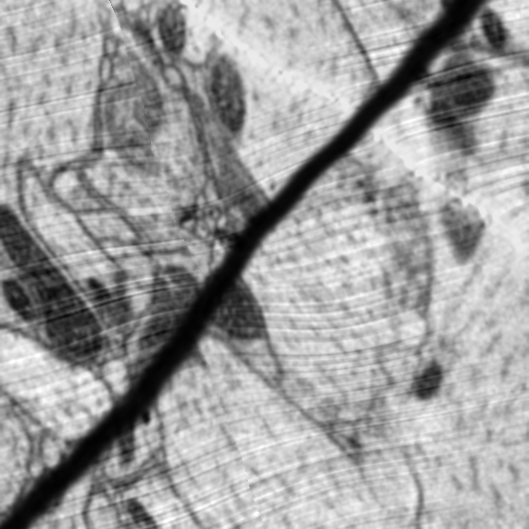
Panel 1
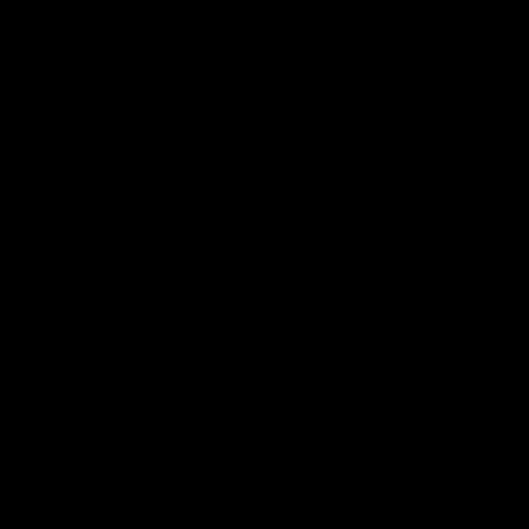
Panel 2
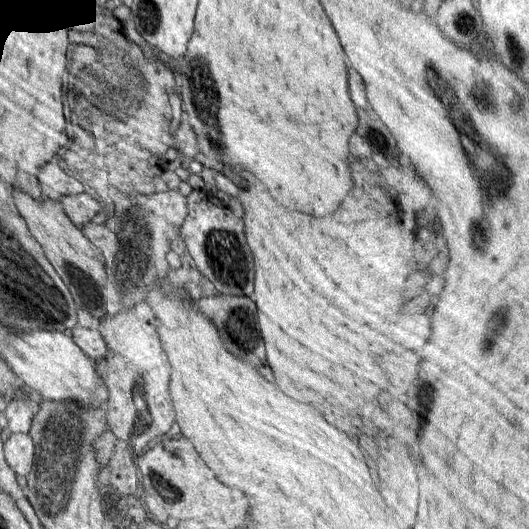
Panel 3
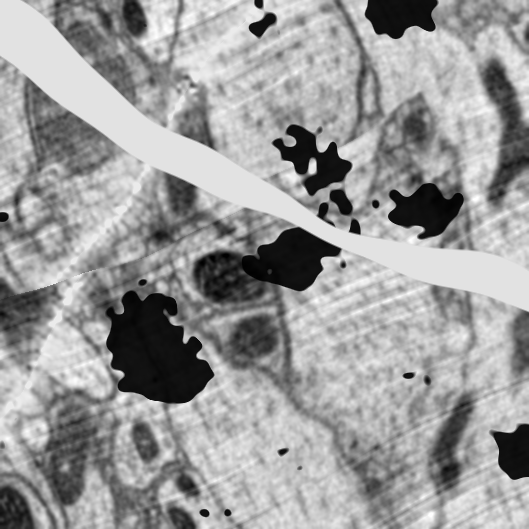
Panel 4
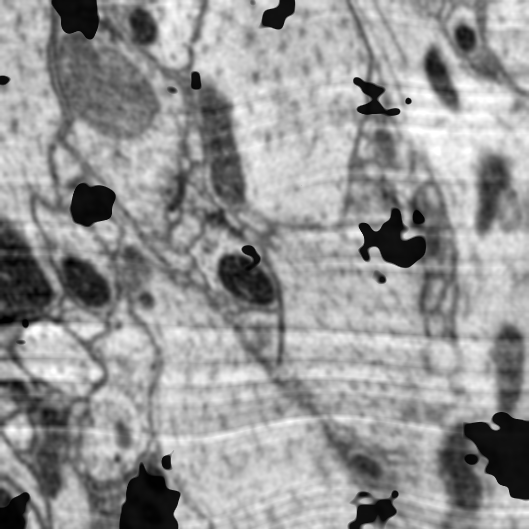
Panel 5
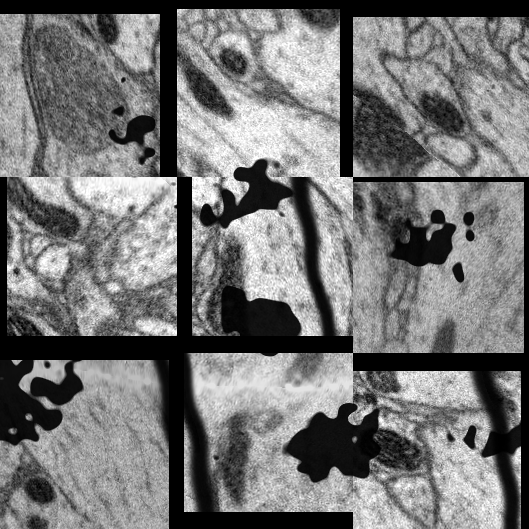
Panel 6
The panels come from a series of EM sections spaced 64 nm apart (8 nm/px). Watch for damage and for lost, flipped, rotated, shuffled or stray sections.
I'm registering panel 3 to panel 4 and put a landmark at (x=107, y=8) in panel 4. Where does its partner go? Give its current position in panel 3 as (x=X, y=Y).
(x=116, y=10)

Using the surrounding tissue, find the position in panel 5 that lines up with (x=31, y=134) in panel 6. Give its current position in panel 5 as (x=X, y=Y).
(x=53, y=114)

